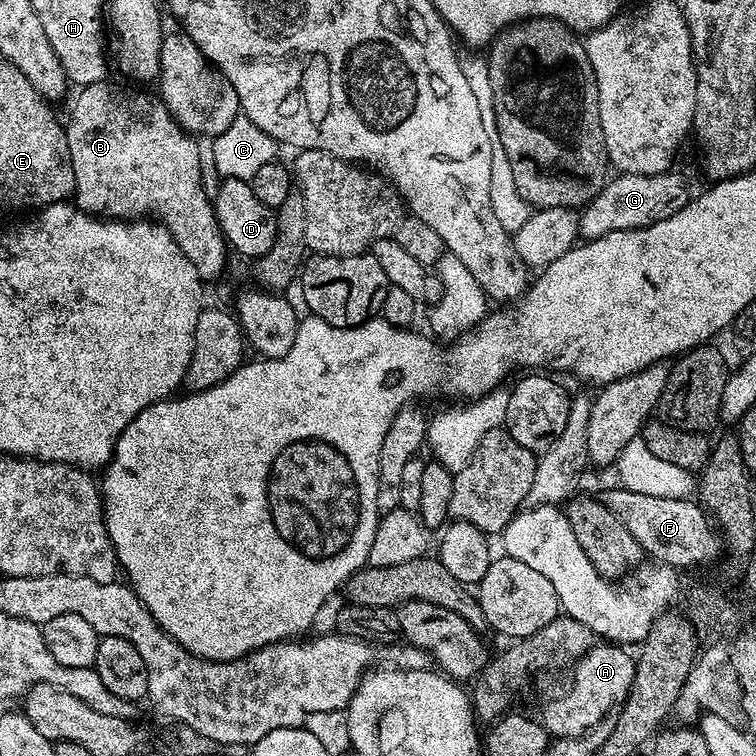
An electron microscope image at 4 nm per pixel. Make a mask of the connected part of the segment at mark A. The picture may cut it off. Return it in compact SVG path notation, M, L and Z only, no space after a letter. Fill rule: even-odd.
M597 642L571 666L569 676L553 686L544 709L538 713L549 737L580 736L602 723L613 710L619 709L632 689L636 674L636 660L633 653L631 656L628 652L631 651L619 644Z

